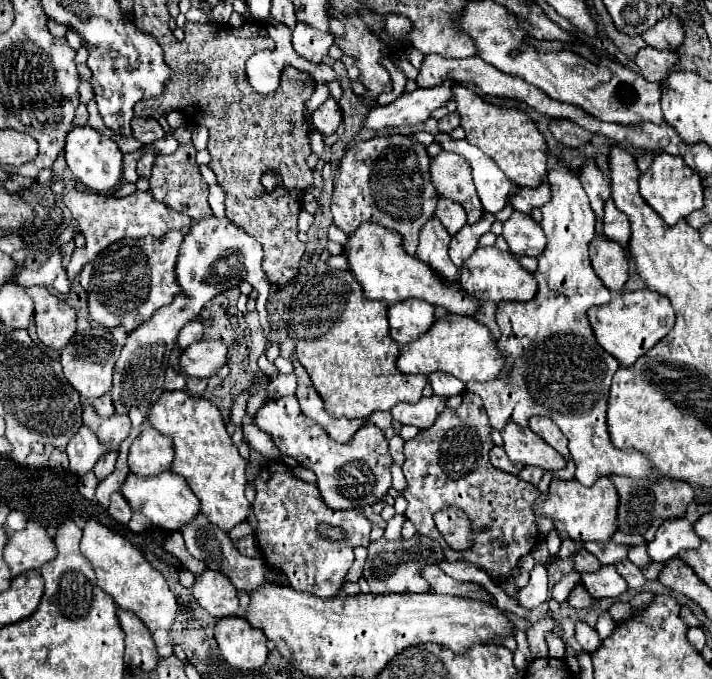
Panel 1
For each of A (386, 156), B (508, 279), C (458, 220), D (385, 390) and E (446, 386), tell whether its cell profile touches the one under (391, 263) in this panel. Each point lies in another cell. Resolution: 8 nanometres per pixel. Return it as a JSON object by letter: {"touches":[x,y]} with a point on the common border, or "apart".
{"A":{"touches":[388,229]},"B":{"touches":[468,294]},"C":"apart","D":{"touches":[363,291]},"E":"apart"}

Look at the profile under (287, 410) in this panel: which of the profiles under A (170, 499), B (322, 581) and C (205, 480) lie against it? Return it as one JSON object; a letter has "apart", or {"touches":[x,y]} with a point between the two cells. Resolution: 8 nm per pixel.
{"A":"apart","B":{"touches":[331,507]},"C":"apart"}

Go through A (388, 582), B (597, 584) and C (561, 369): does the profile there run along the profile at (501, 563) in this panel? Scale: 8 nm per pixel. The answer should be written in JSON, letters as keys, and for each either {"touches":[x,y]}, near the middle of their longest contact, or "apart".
{"A":{"touches":[429,536]},"B":"apart","C":{"touches":[482,405]}}

